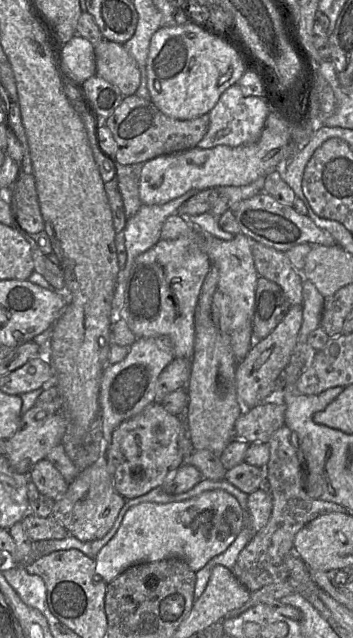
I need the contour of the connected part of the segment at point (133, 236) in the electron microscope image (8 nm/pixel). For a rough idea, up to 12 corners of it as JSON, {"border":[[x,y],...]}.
{"border":[[197,190],[161,205],[142,204],[124,228],[127,286],[136,258],[159,240],[165,220]]}

